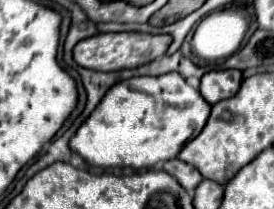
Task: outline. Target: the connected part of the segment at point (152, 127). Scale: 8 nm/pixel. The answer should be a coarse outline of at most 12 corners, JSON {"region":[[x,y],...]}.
{"region":[[180,73],[116,83],[70,149],[90,167],[174,159],[210,115]]}

